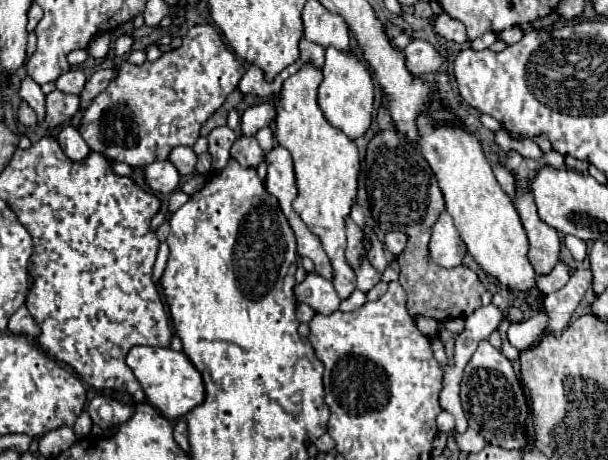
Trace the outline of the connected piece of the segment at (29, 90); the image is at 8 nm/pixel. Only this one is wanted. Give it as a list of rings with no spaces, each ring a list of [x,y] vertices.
[[[26,76],[22,82],[20,82],[20,88],[18,88],[18,94],[22,100],[26,100],[38,114],[38,122],[42,122],[44,114],[46,114],[46,108],[44,108],[44,92],[40,88],[40,84],[36,84],[30,76]]]

